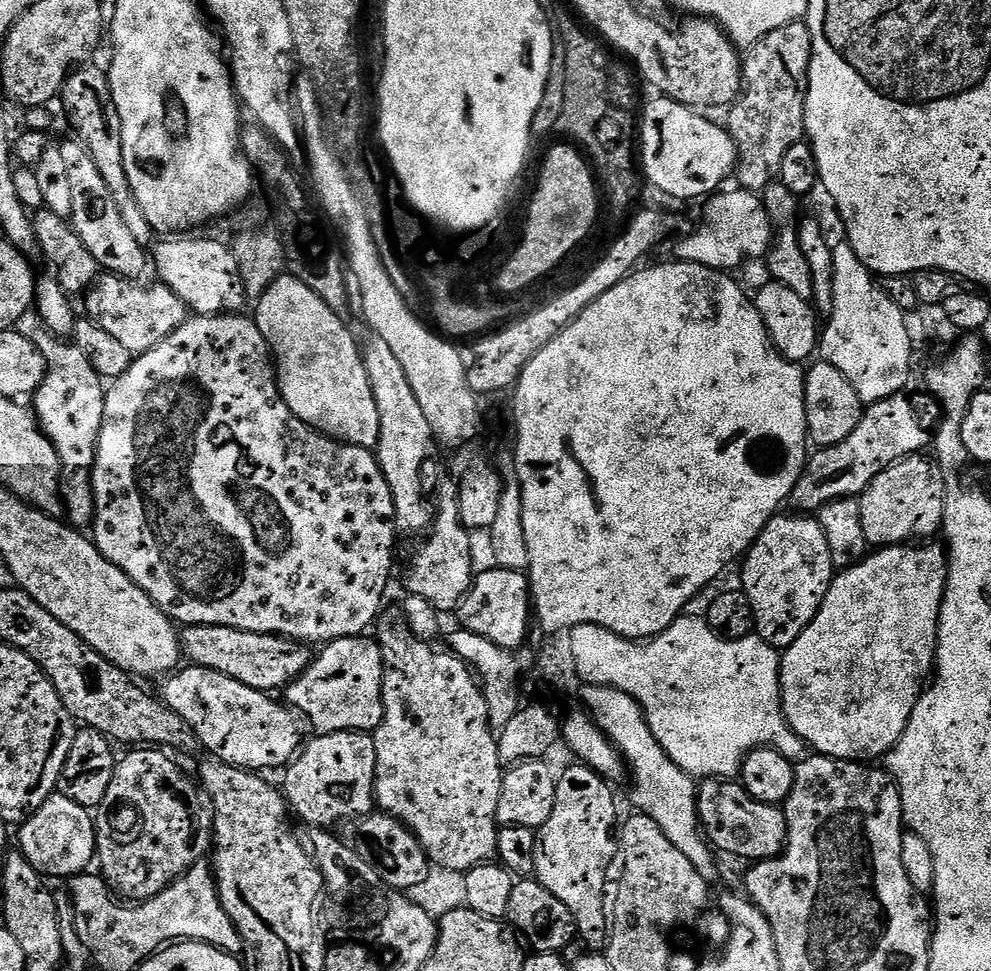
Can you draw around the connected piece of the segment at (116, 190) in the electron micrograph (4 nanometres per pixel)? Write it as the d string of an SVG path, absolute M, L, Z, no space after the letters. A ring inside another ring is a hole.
M81 66L69 75L60 90L59 99L64 100L64 112L68 115L69 126L76 131L73 132L75 139L84 145L90 158L94 158L94 166L98 166L98 174L102 174L106 181L110 198L114 198L114 206L118 206L118 214L122 214L126 227L133 232L139 244L151 245L154 240L152 227L150 222L146 222L146 214L142 214L142 206L138 206L138 198L134 198L134 190L130 190L130 178L126 178L126 166L122 158L122 122L116 113L108 85L108 73L103 67L88 67L92 66Z

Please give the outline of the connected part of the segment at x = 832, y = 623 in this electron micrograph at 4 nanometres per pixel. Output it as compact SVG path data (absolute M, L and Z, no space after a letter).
M924 542L919 546L893 546L890 548L882 548L873 551L871 554L864 557L858 563L853 564L850 568L837 571L832 577L832 585L826 594L826 598L822 602L822 606L818 610L818 614L810 622L810 626L806 626L806 630L802 630L802 634L798 634L798 638L793 644L783 649L780 657L780 697L784 703L784 716L788 719L788 725L794 730L794 734L798 734L798 738L804 740L805 745L813 753L829 756L835 760L855 760L857 762L876 762L879 758L887 757L889 750L891 750L897 742L902 738L902 734L906 730L906 726L910 722L910 714L914 710L914 706L920 700L920 693L926 687L926 681L933 675L934 665L936 662L936 635L938 634L938 626L940 625L940 607L944 601L944 591L946 590L946 582L948 581L948 554L945 545L940 542Z

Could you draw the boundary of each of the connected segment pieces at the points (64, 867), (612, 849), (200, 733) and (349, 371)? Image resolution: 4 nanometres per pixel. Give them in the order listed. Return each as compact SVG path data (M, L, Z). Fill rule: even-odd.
M60 791L52 793L33 816L19 825L20 844L18 850L38 870L41 876L65 876L71 878L89 871L97 859L96 821L93 813L77 802L66 798Z
M572 762L572 765L563 773L562 771L556 778L556 793L554 794L554 810L550 813L550 818L546 818L546 822L538 829L538 835L536 837L536 870L534 873L534 879L539 882L546 890L550 890L550 894L554 894L554 898L558 898L558 902L562 902L562 906L566 906L566 910L570 910L570 914L574 914L574 922L576 923L576 930L579 939L585 940L589 944L589 949L600 950L605 947L605 943L608 939L608 918L609 909L606 907L606 898L604 902L604 887L608 884L608 867L612 864L618 856L618 840L614 835L612 837L612 831L617 831L618 822L616 824L616 796L612 793L613 785L607 780L603 780L598 773L592 768L587 768L584 764L579 762Z
M195 666L187 667L173 671L163 681L162 699L170 711L192 727L197 745L205 748L209 757L222 764L260 774L265 771L263 768L283 769L301 751L302 739L300 728L296 725L297 717L283 703L280 705L272 700L276 698L267 692L242 686L242 682L226 674Z
M281 274L255 301L254 319L266 338L276 370L276 383L286 406L301 422L325 436L375 449L380 440L378 406L374 402L361 349L348 333L345 321L335 316L306 286L291 274Z

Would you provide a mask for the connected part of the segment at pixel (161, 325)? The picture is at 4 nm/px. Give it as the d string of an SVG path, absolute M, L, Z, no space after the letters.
M104 274L99 277L98 283L87 293L84 308L87 319L94 321L98 326L102 326L102 330L107 330L122 346L126 346L126 350L130 350L133 354L141 352L149 352L154 346L158 346L158 342L162 342L170 334L174 334L174 330L178 330L190 319L190 313L186 302L182 302L182 298L178 298L174 294L174 290L170 290L165 284L153 282L149 288L143 288L140 282L125 280L122 276L114 276Z

